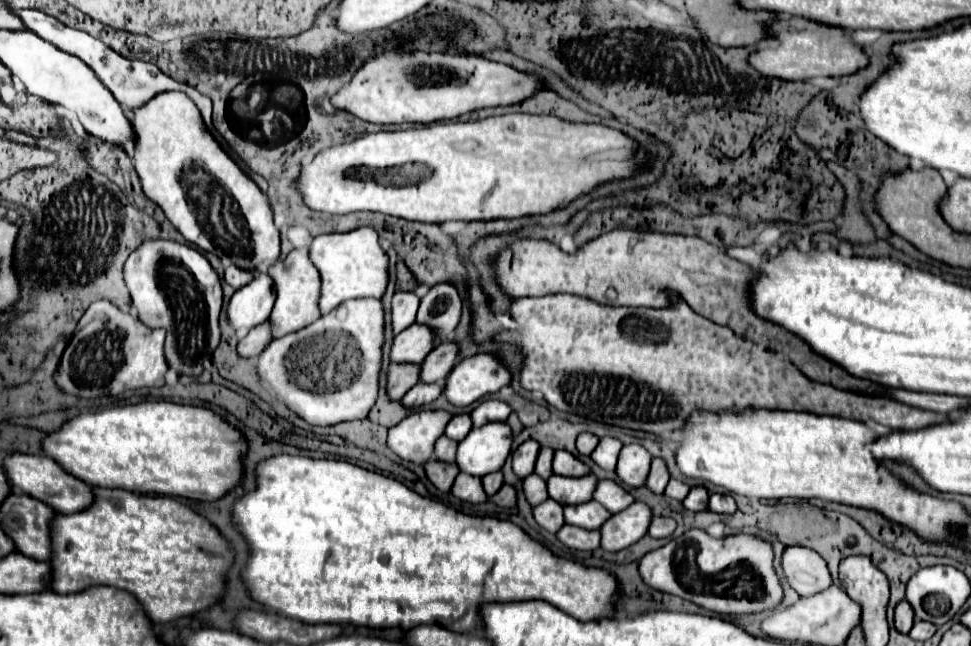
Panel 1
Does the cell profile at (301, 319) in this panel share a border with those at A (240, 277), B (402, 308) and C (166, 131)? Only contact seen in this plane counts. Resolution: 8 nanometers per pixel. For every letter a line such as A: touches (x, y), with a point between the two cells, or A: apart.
A: apart
B: apart
C: touches (275, 261)

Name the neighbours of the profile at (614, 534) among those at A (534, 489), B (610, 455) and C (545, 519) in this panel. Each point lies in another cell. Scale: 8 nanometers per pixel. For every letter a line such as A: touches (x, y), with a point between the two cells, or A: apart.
A: apart
B: apart
C: apart

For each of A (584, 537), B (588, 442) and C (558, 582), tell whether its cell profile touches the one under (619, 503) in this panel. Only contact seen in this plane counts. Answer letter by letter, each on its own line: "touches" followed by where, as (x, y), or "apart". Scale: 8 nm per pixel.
A: apart
B: apart
C: apart

